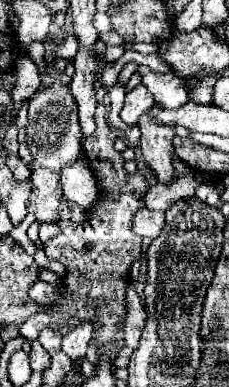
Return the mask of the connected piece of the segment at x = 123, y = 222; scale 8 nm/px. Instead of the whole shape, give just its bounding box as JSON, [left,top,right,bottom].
[20,103,146,357]

